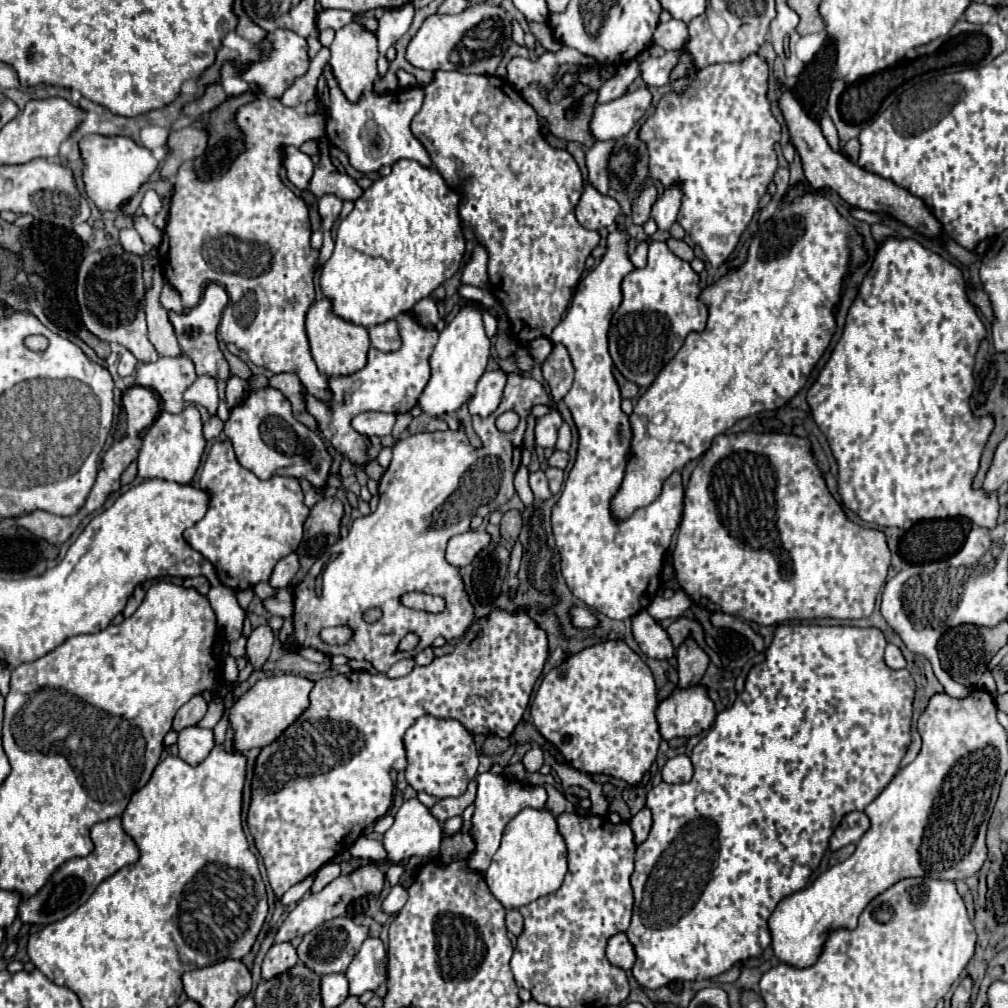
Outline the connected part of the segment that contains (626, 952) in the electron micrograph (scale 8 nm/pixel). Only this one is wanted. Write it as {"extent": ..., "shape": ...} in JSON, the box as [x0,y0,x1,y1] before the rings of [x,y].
{"extent":[606,933,636,969],"shape":[[[618,933],[618,935],[612,935],[608,939],[608,947],[606,947],[606,957],[610,963],[622,967],[622,969],[632,969],[634,965],[634,959],[636,959],[636,953],[634,953],[634,947],[632,943],[628,941],[626,933]]]}

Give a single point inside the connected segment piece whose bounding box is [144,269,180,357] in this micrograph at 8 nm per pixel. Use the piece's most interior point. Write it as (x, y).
(162, 336)

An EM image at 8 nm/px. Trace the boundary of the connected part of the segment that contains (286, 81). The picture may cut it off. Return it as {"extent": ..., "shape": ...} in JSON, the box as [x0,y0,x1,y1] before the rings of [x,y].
{"extent":[240,29,310,99],"shape":[[[278,29],[272,33],[266,33],[266,37],[260,41],[260,47],[264,51],[264,57],[258,61],[246,61],[244,71],[240,73],[240,79],[246,83],[254,85],[254,91],[264,97],[274,97],[280,99],[284,91],[298,79],[302,77],[308,67],[310,67],[310,57],[308,57],[308,43],[304,37],[294,35],[294,31]]]}

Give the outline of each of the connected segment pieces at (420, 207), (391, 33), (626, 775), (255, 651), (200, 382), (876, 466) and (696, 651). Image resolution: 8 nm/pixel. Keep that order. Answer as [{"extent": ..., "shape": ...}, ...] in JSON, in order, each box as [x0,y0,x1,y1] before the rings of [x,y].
[{"extent":[320,159,466,327],"shape":[[[408,159],[396,161],[390,175],[376,179],[362,197],[356,199],[354,211],[342,219],[338,227],[334,253],[324,263],[320,275],[322,293],[332,299],[334,313],[356,325],[372,327],[406,313],[420,299],[430,297],[436,287],[460,269],[460,261],[466,251],[458,205],[460,193],[448,187],[434,167],[422,167],[418,161]]]},{"extent":[378,5,414,55],"shape":[[[404,5],[398,9],[388,9],[380,19],[378,19],[378,51],[380,55],[386,53],[388,47],[392,47],[410,27],[414,17],[414,7]]]},{"extent":[530,641,660,785],"shape":[[[602,641],[570,655],[542,679],[530,715],[540,735],[564,755],[570,767],[580,773],[608,775],[622,779],[628,785],[640,785],[644,773],[654,763],[660,745],[658,723],[654,717],[656,705],[656,683],[650,667],[640,659],[640,655],[624,641]]]},{"extent":[246,625,274,669],"shape":[[[260,625],[252,631],[252,635],[248,637],[248,645],[246,645],[246,657],[252,661],[252,665],[256,669],[264,667],[264,663],[270,657],[272,645],[274,645],[274,631],[270,625]]]},{"extent":[184,375,218,415],"shape":[[[210,375],[198,377],[196,383],[184,393],[184,401],[204,405],[210,411],[210,415],[216,415],[216,407],[218,407],[216,379],[210,379]]]},{"extent":[808,239,998,530],"shape":[[[884,239],[884,241],[880,243],[880,247],[878,247],[878,251],[876,251],[876,255],[874,255],[874,263],[872,263],[870,271],[866,273],[866,277],[864,277],[864,281],[862,281],[862,285],[860,285],[860,289],[858,289],[858,295],[856,295],[856,299],[852,301],[850,309],[848,309],[842,337],[840,337],[840,341],[836,343],[836,347],[834,347],[834,351],[832,351],[828,363],[826,363],[824,369],[820,371],[818,379],[816,379],[814,385],[808,389],[808,405],[810,405],[810,409],[812,409],[812,417],[814,417],[816,425],[820,427],[820,431],[826,435],[826,439],[828,439],[828,443],[830,443],[830,447],[832,447],[832,453],[834,453],[834,457],[836,457],[836,461],[838,461],[838,491],[840,491],[840,495],[842,495],[842,501],[844,501],[844,505],[846,505],[848,509],[852,509],[852,511],[854,511],[854,513],[856,513],[856,515],[863,521],[878,527],[898,527],[908,530],[913,524],[922,520],[947,519],[962,515],[962,517],[968,517],[973,525],[986,527],[986,529],[994,529],[994,527],[996,527],[996,519],[998,519],[998,501],[996,501],[996,493],[994,493],[992,497],[986,497],[982,489],[972,489],[972,479],[974,479],[974,475],[976,475],[976,471],[978,471],[978,463],[980,463],[982,449],[984,449],[984,445],[986,445],[986,441],[988,441],[988,437],[990,437],[990,431],[992,431],[992,427],[994,427],[994,419],[992,419],[992,417],[980,417],[980,419],[974,419],[969,406],[972,389],[974,389],[974,377],[972,377],[974,355],[976,355],[976,351],[978,351],[978,345],[980,345],[982,337],[986,337],[986,329],[984,329],[984,325],[982,325],[982,321],[980,321],[980,317],[978,317],[978,313],[976,313],[976,307],[974,307],[974,305],[970,303],[970,299],[968,299],[966,281],[964,281],[960,269],[952,267],[952,263],[946,261],[946,259],[938,259],[938,253],[932,253],[930,249],[922,247],[918,241]]]},{"extent":[678,637,710,687],"shape":[[[686,637],[686,641],[678,647],[678,687],[692,687],[700,683],[702,675],[708,669],[708,663],[710,661],[704,649],[692,637]]]}]

